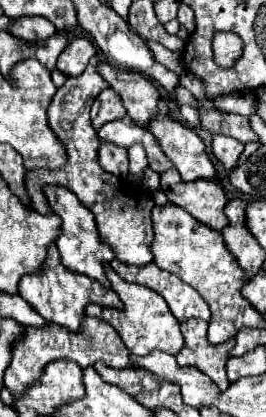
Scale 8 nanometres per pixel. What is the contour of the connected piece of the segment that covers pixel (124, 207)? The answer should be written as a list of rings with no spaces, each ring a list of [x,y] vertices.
[[[91,62],[81,76],[67,78],[67,82],[61,88],[57,88],[57,94],[53,96],[53,102],[49,104],[49,126],[53,128],[57,138],[63,140],[69,154],[69,162],[61,170],[29,170],[25,176],[25,184],[27,184],[29,196],[33,198],[33,208],[41,214],[53,214],[51,206],[47,206],[49,202],[43,192],[45,186],[53,184],[53,186],[63,186],[75,192],[77,198],[95,214],[99,234],[109,246],[113,246],[115,258],[123,264],[147,266],[153,262],[153,252],[151,252],[153,224],[149,218],[155,206],[153,196],[149,190],[143,190],[139,186],[129,186],[121,190],[121,178],[109,174],[97,162],[99,138],[89,122],[89,110],[97,94],[105,88],[109,88],[109,84],[97,72],[95,62]]]

